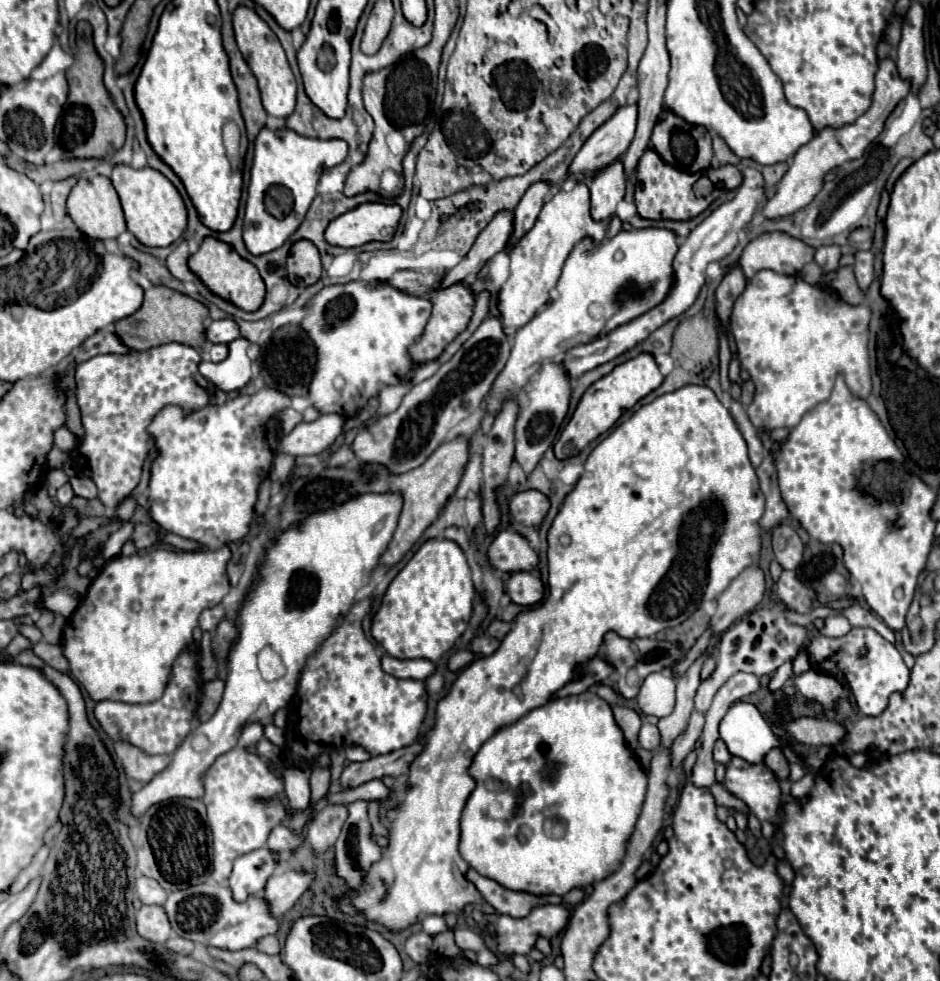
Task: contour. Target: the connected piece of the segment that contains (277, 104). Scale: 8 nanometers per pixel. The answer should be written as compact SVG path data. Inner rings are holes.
M238 7L234 11L234 33L240 53L244 55L246 63L250 65L254 77L258 79L258 89L262 95L262 105L268 115L286 119L292 115L296 105L296 81L290 71L290 65L286 61L284 49L280 47L280 41L270 31L270 27L248 7Z

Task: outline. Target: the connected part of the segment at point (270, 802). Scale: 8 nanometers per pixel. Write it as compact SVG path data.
M249 723L243 728L238 743L232 751L220 755L216 763L204 775L204 805L208 809L208 821L214 837L214 871L212 877L216 881L228 879L232 871L232 863L236 857L262 849L268 841L272 827L276 827L284 817L284 809L276 797L284 791L284 783L270 773L266 763L248 753L247 747L256 744L263 738L264 725Z

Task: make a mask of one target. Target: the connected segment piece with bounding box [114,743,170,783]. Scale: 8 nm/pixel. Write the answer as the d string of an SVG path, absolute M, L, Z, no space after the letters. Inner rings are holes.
M116 743L114 751L120 759L124 773L140 783L148 783L156 773L160 773L168 765L170 759L168 755L144 755L142 751L136 751L136 747L128 747L128 743Z

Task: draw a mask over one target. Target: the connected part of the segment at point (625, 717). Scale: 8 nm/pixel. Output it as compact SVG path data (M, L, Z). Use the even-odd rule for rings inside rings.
M622 705L612 707L612 711L614 711L614 719L616 719L618 727L622 729L622 733L624 733L624 737L626 737L626 741L628 741L630 749L636 749L638 729L640 729L640 725L642 725L642 721L640 721L638 713L634 713L632 709L622 707Z

